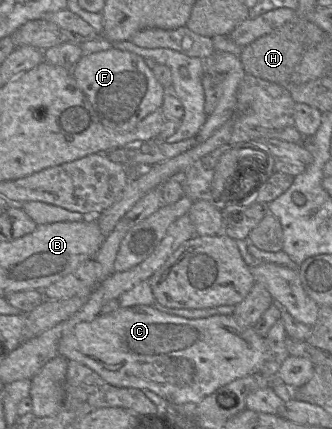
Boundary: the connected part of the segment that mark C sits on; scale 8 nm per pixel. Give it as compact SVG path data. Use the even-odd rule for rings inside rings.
M136 305L77 324L62 336L59 355L77 361L115 387L150 390L167 403L200 403L228 383L260 373L266 337L240 325L233 315L186 319Z

